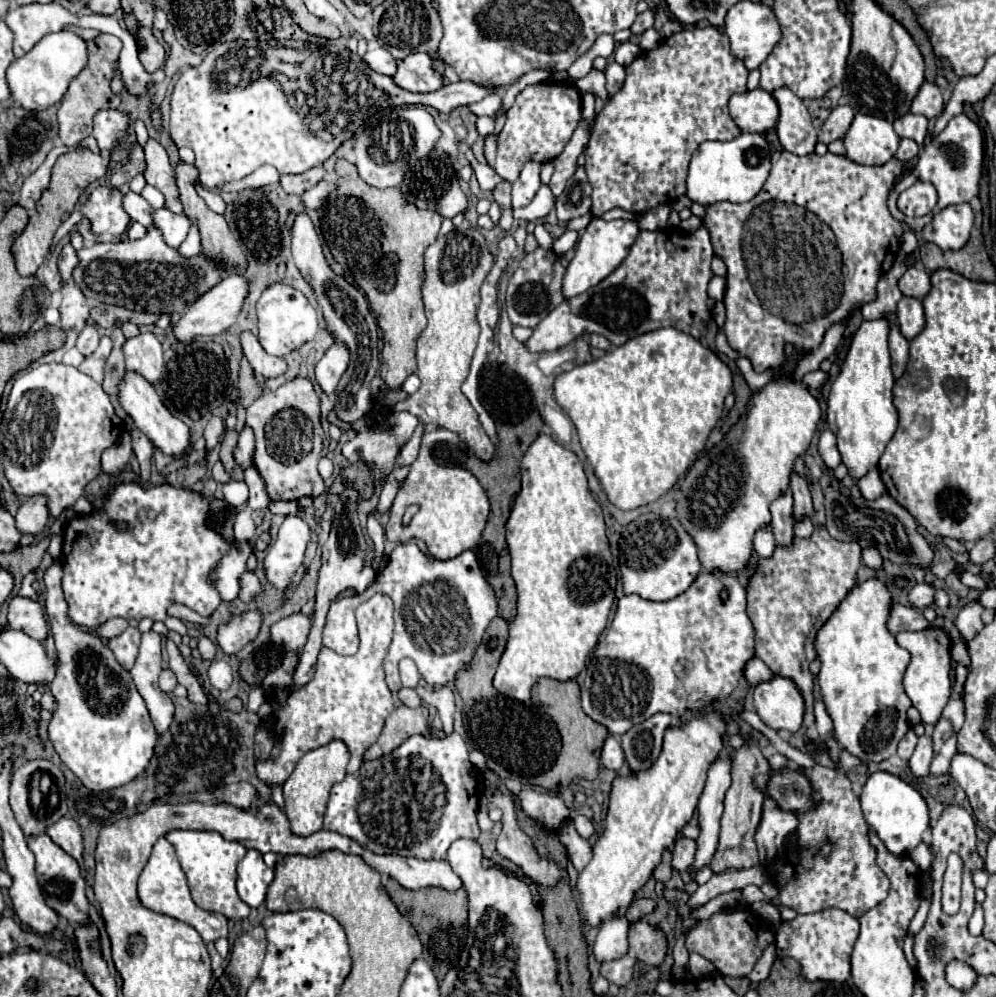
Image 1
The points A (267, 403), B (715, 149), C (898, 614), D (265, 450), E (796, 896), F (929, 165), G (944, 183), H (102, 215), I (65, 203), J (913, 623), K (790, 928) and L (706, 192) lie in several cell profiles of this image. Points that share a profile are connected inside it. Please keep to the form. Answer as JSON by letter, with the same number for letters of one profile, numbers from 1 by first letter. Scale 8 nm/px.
{"A":1,"B":2,"C":3,"D":1,"E":4,"F":5,"G":5,"H":6,"I":7,"J":3,"K":8,"L":2}

